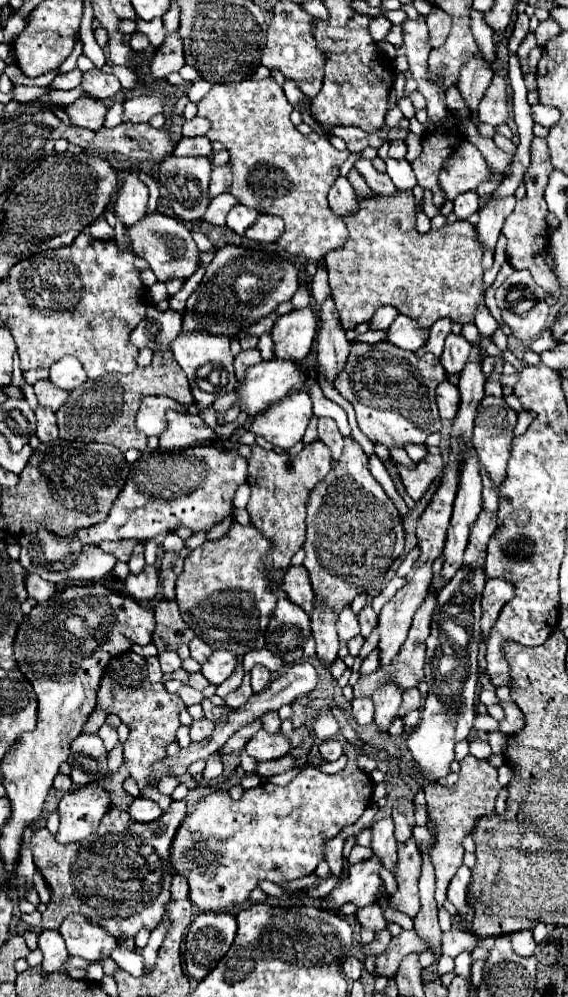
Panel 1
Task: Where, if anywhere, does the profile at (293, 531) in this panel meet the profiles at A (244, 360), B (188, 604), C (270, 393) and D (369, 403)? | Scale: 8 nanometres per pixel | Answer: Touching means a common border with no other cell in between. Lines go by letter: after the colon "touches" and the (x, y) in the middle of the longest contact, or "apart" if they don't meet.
A: apart
B: touches (270, 549)
C: apart
D: apart

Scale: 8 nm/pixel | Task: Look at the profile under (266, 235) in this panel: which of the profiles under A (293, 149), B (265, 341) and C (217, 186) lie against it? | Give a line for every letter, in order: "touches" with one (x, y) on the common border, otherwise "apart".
A: touches (279, 217)
B: apart
C: apart

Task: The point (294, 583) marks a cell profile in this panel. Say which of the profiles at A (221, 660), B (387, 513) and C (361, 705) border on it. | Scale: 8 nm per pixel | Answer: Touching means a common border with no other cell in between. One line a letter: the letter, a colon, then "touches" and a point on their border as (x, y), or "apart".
A: apart
B: touches (310, 582)
C: apart

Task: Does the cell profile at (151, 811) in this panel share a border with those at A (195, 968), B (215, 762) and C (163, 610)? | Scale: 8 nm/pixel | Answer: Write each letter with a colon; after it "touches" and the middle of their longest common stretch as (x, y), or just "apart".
A: apart
B: apart
C: apart

